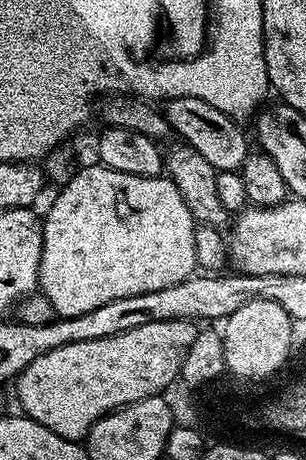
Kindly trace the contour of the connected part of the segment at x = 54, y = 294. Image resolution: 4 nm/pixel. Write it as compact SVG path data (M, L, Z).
M103 165L96 167L81 166L76 175L65 187L55 192L56 200L48 207L48 212L42 215L42 255L40 257L39 290L50 301L57 316L69 319L82 313L90 313L90 309L98 309L98 305L106 305L106 301L118 301L118 297L134 297L134 293L146 293L154 289L164 289L166 285L174 285L196 270L194 257L194 229L197 221L193 219L190 209L186 209L186 201L182 201L182 193L178 193L178 185L174 185L167 177L138 177L134 173L122 173L118 169L110 169Z

